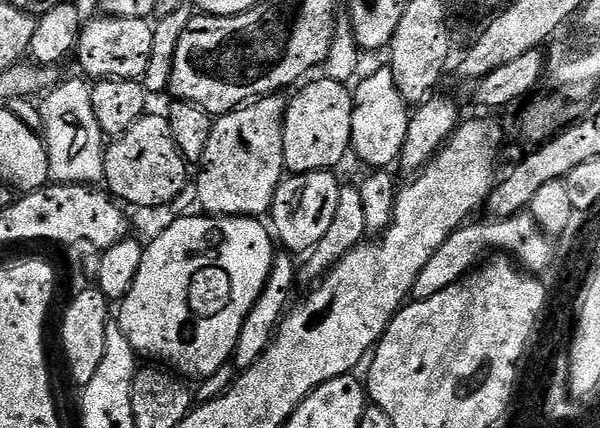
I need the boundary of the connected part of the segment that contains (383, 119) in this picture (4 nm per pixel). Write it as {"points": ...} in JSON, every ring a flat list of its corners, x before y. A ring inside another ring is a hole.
{"points":[[390,66,360,78,353,87,353,129,351,151,367,169,387,169,398,160,405,145,405,133,409,133,409,104,403,99,394,83]]}

